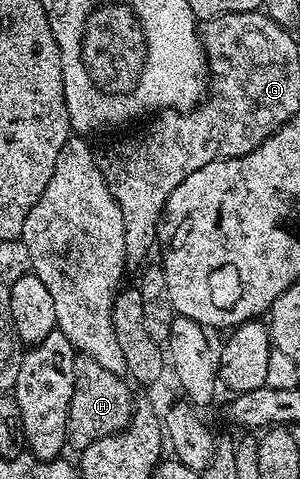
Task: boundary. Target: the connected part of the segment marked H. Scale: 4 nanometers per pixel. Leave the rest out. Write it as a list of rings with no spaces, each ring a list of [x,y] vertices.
[[[85,359],[78,364],[77,378],[75,379],[75,391],[71,391],[71,403],[67,415],[67,441],[74,450],[85,449],[95,439],[103,439],[107,435],[115,435],[121,429],[126,429],[133,419],[135,408],[135,396],[131,390],[130,382],[124,376],[112,374],[106,368],[92,359]]]

